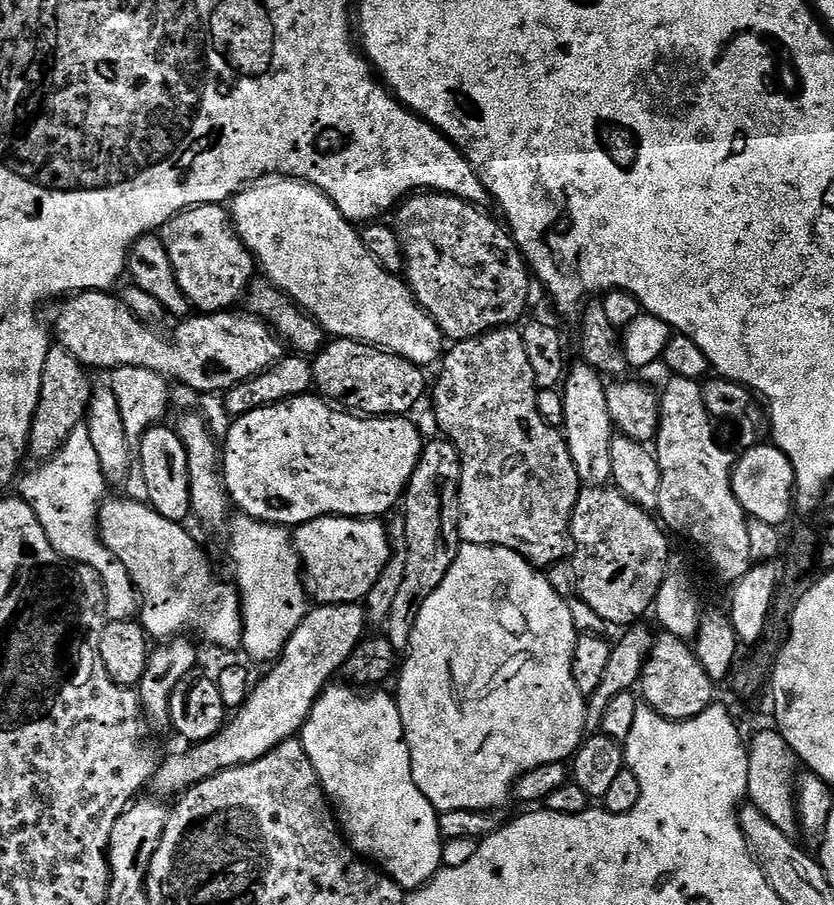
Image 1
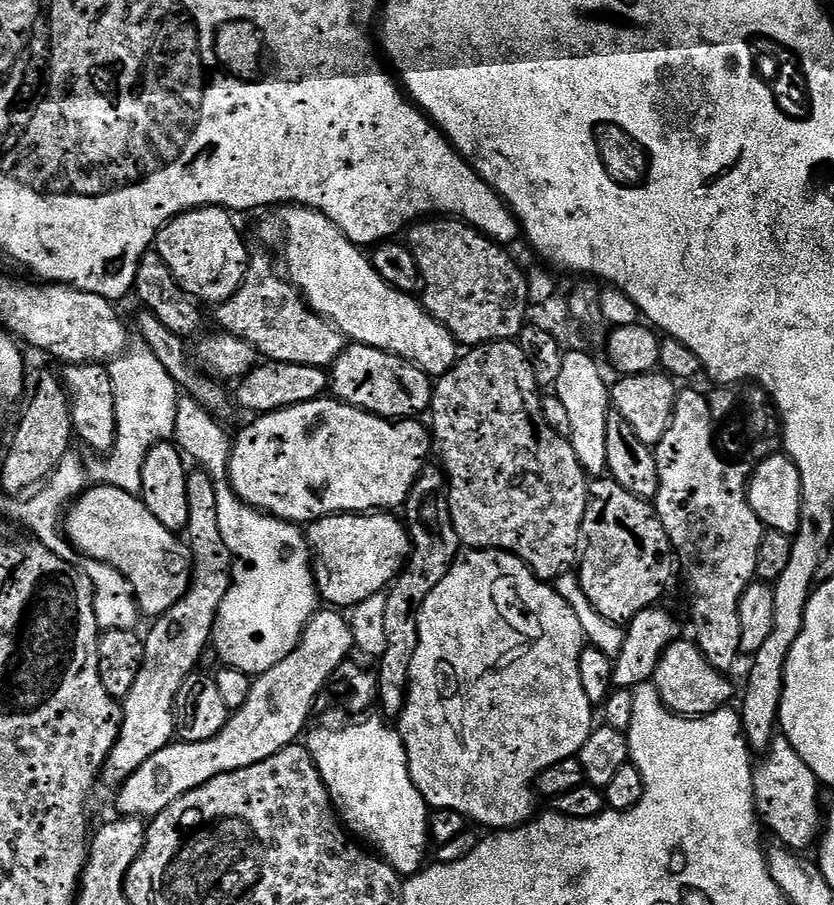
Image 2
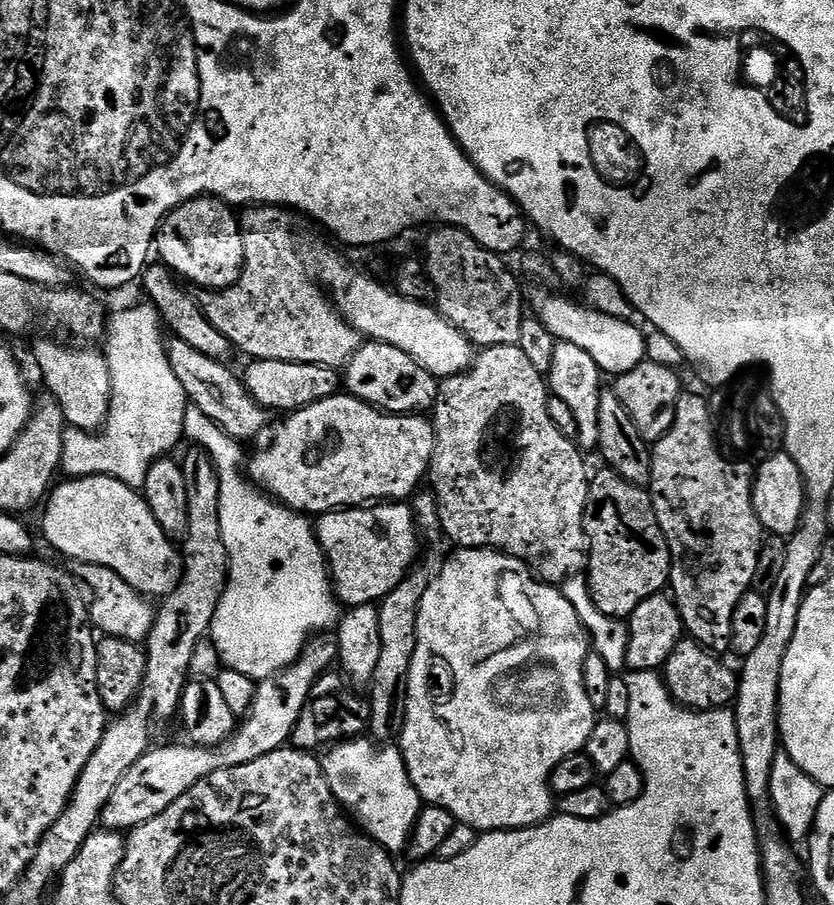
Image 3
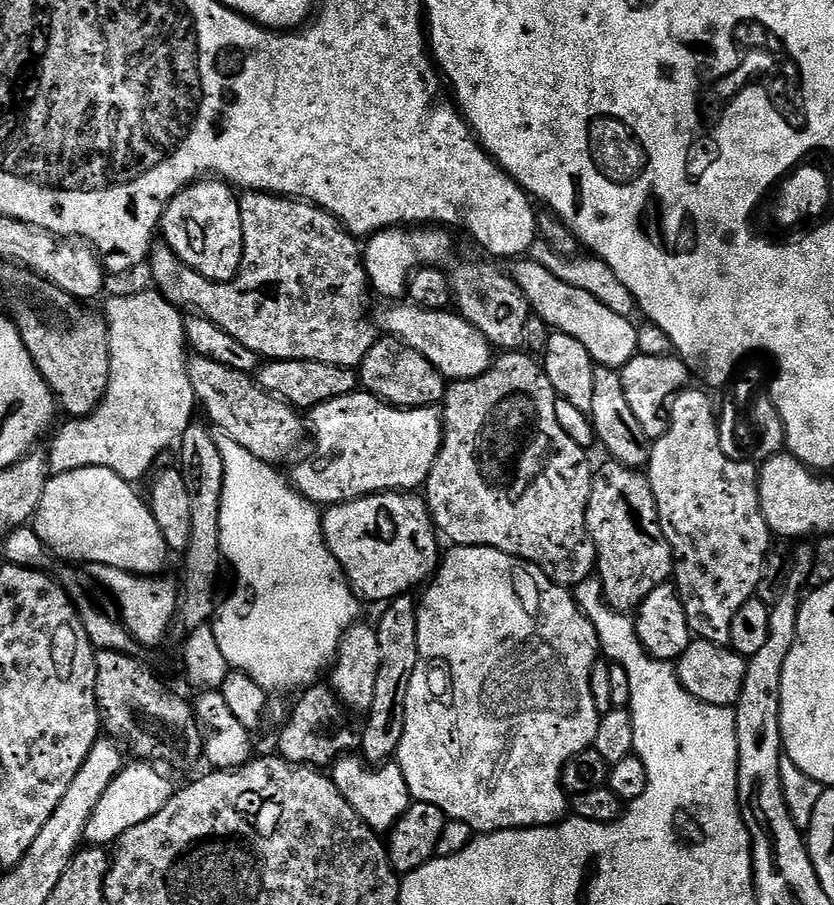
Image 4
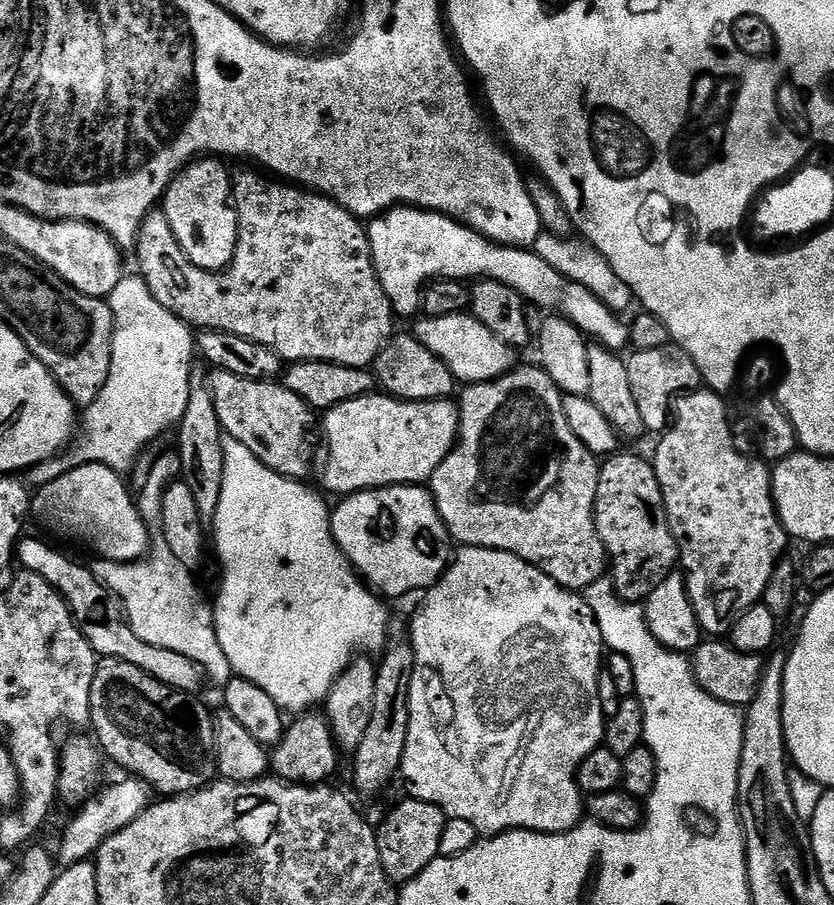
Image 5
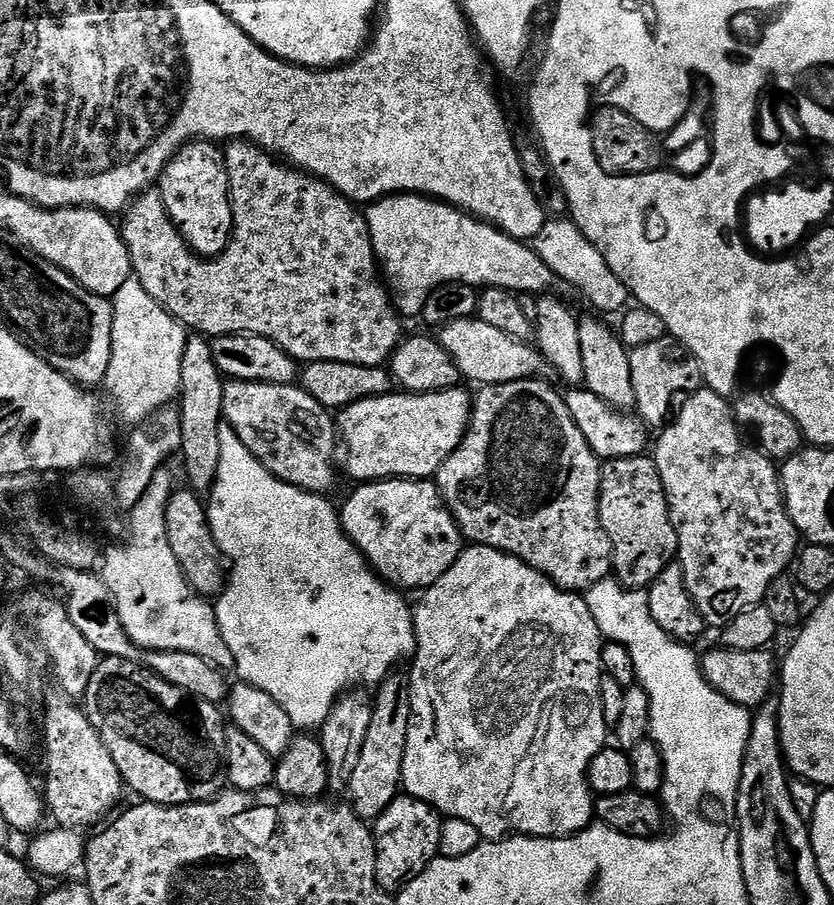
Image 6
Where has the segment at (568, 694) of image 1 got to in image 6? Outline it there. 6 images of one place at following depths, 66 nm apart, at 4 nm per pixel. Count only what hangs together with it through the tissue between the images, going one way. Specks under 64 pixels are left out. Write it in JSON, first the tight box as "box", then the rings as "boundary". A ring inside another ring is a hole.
{"box":[402,544,610,841],"boundary":[[[484,544],[468,546],[461,551],[459,558],[454,562],[454,566],[450,566],[450,570],[446,570],[446,574],[442,574],[442,578],[438,578],[438,582],[431,584],[429,588],[423,589],[420,605],[417,603],[414,608],[412,625],[416,627],[416,651],[412,664],[412,672],[410,671],[410,683],[412,685],[412,717],[410,718],[410,730],[406,738],[406,758],[402,762],[402,788],[407,795],[424,800],[427,804],[431,804],[437,812],[448,818],[462,818],[466,822],[470,822],[470,826],[475,826],[480,831],[481,837],[485,841],[503,840],[513,834],[518,836],[574,836],[578,832],[584,831],[594,820],[594,793],[588,787],[588,767],[594,758],[594,754],[598,754],[606,746],[604,740],[610,736],[610,725],[604,720],[602,714],[602,698],[600,697],[600,677],[602,675],[602,665],[600,663],[600,652],[606,643],[603,636],[600,635],[600,627],[598,622],[594,622],[594,614],[590,614],[590,606],[587,599],[583,595],[577,594],[572,590],[565,590],[552,583],[548,577],[544,576],[538,570],[534,570],[526,562],[522,562],[517,556],[512,556],[508,552],[499,552],[497,548],[487,548]]]}

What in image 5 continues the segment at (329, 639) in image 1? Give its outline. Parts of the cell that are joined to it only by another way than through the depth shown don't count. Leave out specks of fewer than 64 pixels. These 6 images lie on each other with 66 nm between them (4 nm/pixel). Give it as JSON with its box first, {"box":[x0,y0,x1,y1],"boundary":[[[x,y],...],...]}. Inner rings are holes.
{"box":[58,778,150,865],"boundary":[[[124,778],[117,784],[112,784],[108,789],[97,791],[95,795],[83,802],[81,811],[68,824],[68,829],[60,836],[60,852],[58,860],[61,865],[82,864],[89,858],[95,857],[96,851],[118,830],[122,830],[138,818],[150,803],[150,789],[142,780],[135,778]]]}

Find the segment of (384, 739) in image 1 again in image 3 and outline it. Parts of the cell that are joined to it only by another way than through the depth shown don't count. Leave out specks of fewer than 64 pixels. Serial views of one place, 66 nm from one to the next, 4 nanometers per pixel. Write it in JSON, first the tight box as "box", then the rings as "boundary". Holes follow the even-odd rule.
{"box":[322,738,422,853],"boundary":[[[368,738],[346,740],[327,749],[322,763],[324,777],[334,798],[360,831],[377,840],[388,852],[403,853],[412,838],[422,801],[410,782],[399,747],[381,746]]]}

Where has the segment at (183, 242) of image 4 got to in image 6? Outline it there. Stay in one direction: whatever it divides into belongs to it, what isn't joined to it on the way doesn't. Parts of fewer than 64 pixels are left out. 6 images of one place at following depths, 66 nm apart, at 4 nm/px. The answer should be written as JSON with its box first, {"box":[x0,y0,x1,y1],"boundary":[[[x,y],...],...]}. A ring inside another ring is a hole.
{"box":[158,140,232,256],"boundary":[[[193,140],[176,152],[175,158],[164,168],[158,181],[158,191],[170,218],[180,229],[188,247],[198,256],[221,256],[232,238],[232,193],[230,191],[230,166],[224,160],[219,143],[211,140]]]}

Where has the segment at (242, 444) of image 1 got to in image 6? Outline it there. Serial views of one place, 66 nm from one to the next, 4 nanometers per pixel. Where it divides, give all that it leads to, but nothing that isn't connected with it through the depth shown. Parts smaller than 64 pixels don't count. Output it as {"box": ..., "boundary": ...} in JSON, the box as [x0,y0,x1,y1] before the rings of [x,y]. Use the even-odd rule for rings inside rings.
{"box":[338,386,473,482],"boundary":[[[464,386],[447,388],[441,392],[418,392],[415,394],[389,394],[371,396],[354,402],[343,409],[338,416],[338,436],[342,441],[342,464],[348,467],[350,475],[356,482],[375,482],[377,480],[394,480],[411,478],[422,480],[435,477],[436,472],[458,450],[462,438],[468,433],[468,423],[472,420],[473,393]]]}

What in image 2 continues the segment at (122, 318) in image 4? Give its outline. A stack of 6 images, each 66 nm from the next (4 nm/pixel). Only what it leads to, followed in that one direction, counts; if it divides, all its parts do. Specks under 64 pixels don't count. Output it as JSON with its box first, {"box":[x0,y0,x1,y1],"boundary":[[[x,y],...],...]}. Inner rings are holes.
{"box":[90,346,180,496],"boundary":[[[146,346],[139,347],[129,347],[123,356],[107,365],[116,403],[116,446],[107,453],[106,459],[96,458],[92,466],[90,464],[93,481],[126,490],[132,496],[139,496],[142,490],[142,466],[146,454],[150,454],[155,444],[175,437],[174,422],[180,401],[178,386],[174,378],[170,378],[166,366],[162,366]]]}

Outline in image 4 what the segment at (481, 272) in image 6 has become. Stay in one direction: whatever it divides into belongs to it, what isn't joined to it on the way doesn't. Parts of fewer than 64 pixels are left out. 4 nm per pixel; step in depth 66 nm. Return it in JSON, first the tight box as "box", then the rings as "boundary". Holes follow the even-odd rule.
{"box":[362,226,638,370],"boundary":[[[397,226],[374,232],[362,248],[364,269],[371,291],[396,302],[405,295],[408,279],[421,266],[440,266],[452,252],[452,240],[440,226]],[[530,258],[517,259],[513,264],[516,265],[510,268],[510,275],[522,294],[526,294],[529,309],[544,319],[549,329],[570,334],[570,338],[578,338],[578,342],[586,346],[593,364],[619,370],[630,362],[630,358],[638,355],[637,325],[629,317],[614,314],[614,310],[602,306],[594,294],[586,294],[586,290],[570,286],[557,273],[546,270],[546,266]]]}

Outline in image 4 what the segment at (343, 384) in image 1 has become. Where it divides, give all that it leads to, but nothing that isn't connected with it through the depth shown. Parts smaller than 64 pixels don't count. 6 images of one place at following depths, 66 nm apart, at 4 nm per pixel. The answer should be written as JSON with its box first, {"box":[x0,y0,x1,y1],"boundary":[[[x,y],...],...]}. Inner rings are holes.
{"box":[358,335,446,408],"boundary":[[[390,335],[377,339],[376,345],[360,363],[358,384],[363,391],[371,392],[387,404],[395,404],[397,408],[431,408],[443,405],[446,391],[444,375],[430,362],[426,362],[426,358],[418,354],[418,350]]]}

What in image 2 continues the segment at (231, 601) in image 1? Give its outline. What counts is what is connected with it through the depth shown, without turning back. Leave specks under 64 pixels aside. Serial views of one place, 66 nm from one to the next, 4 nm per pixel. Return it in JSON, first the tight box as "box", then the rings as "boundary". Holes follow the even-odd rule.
{"box":[62,483,192,618],"boundary":[[[97,483],[81,492],[63,517],[62,532],[77,553],[80,551],[82,555],[89,556],[89,561],[108,564],[125,577],[139,611],[145,617],[157,618],[169,612],[192,587],[192,556],[187,543],[177,533],[162,526],[139,496],[132,496],[126,490]]]}

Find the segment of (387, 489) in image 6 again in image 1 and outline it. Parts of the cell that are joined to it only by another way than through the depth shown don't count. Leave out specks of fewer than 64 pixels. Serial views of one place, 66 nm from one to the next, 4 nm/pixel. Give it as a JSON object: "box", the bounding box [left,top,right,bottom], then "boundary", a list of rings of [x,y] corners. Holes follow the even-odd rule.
{"box":[294,516,391,605],"boundary":[[[323,516],[299,525],[294,532],[304,591],[317,605],[360,604],[367,601],[374,582],[391,559],[386,544],[385,521],[380,518]]]}

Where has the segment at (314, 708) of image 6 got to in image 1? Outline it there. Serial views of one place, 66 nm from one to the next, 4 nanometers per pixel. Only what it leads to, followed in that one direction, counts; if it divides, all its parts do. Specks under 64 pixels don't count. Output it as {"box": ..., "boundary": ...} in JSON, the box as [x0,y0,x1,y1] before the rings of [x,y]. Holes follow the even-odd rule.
{"box":[227,514,310,661],"boundary":[[[243,514],[231,517],[227,532],[228,552],[236,567],[234,584],[240,593],[244,620],[244,632],[240,639],[242,652],[252,660],[275,661],[310,610],[310,597],[304,591],[302,569],[293,537],[287,528],[261,524]]]}

